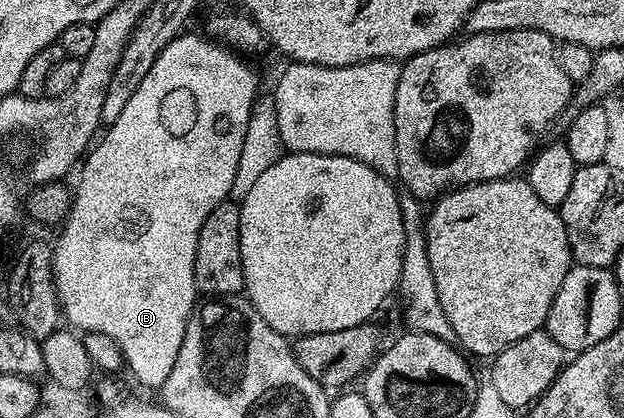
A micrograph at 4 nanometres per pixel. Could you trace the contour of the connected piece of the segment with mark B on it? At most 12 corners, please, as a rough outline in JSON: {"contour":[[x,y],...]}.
{"contour":[[160,51],[80,165],[61,316],[157,390],[260,96],[245,56]]}

